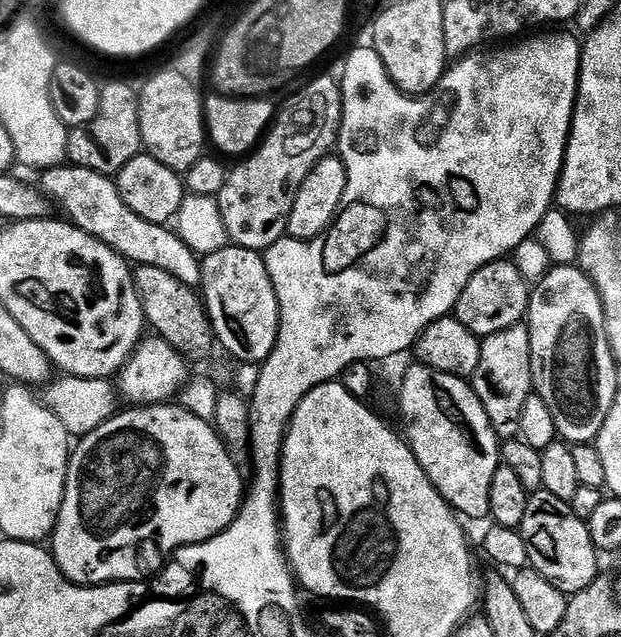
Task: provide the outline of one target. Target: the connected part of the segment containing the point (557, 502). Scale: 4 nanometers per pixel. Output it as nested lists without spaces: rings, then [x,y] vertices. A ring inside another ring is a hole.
[[[544,490],[534,492],[527,500],[525,521],[521,521],[517,530],[523,534],[525,549],[529,549],[530,570],[541,573],[545,581],[557,585],[563,595],[577,595],[600,577],[601,555],[593,545],[593,537],[589,537],[587,520],[577,517],[571,504],[561,501],[561,497],[553,497],[553,493]]]

